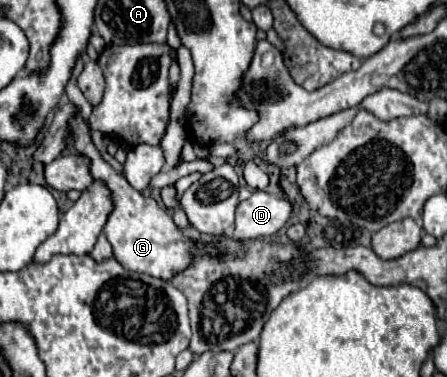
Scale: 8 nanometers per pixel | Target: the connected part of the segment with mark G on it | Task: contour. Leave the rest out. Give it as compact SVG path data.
M77 112L71 120L69 120L69 136L73 138L73 148L89 158L89 170L91 176L99 182L103 182L109 192L111 192L111 202L113 202L113 210L109 212L107 218L107 238L113 246L113 256L127 268L133 272L145 272L149 276L161 278L161 280L171 280L173 274L185 270L189 266L189 262L193 260L195 254L203 254L203 252L217 252L217 250L207 250L201 246L191 244L191 240L187 236L181 234L181 230L175 226L175 222L169 216L169 210L159 206L153 198L143 196L141 192L133 190L129 186L129 182L117 174L101 156L101 152L95 148L91 134L89 134L89 124L83 120L81 112Z

